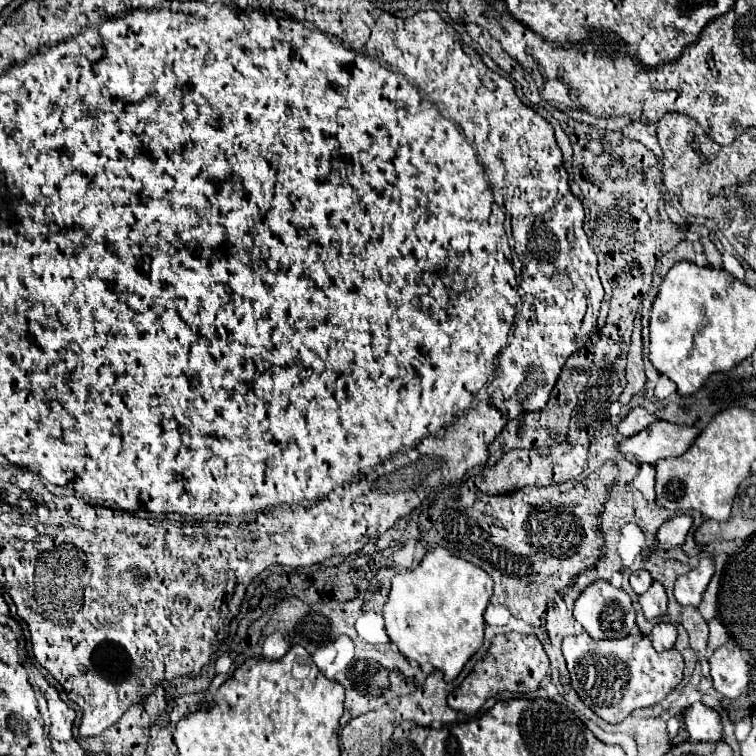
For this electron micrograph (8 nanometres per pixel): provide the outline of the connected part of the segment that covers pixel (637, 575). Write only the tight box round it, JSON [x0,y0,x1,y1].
[629,570,653,594]

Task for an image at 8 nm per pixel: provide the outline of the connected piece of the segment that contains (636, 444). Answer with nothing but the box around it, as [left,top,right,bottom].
[619,420,697,464]

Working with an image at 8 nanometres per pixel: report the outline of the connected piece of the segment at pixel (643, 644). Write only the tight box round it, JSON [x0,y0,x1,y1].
[563,632,683,724]

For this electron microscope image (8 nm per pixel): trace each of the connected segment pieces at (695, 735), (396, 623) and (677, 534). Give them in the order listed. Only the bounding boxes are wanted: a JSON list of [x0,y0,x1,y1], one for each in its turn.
[[683,702,721,742],[383,546,493,682],[657,514,691,550]]

